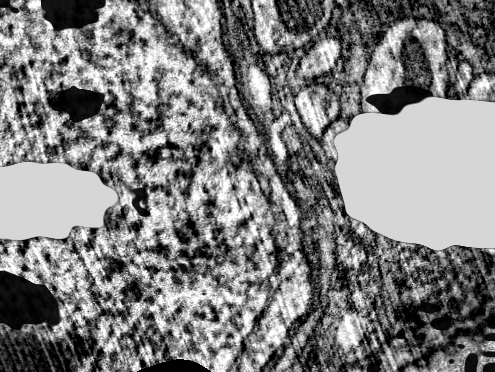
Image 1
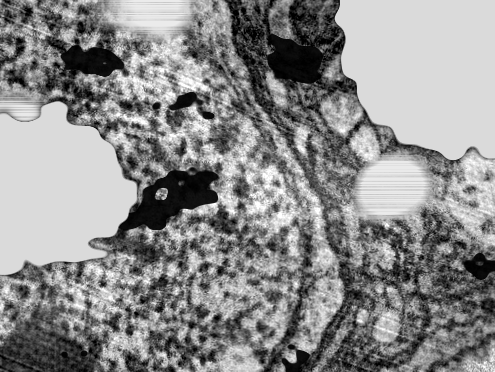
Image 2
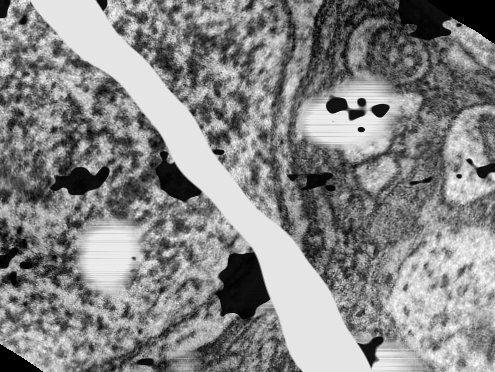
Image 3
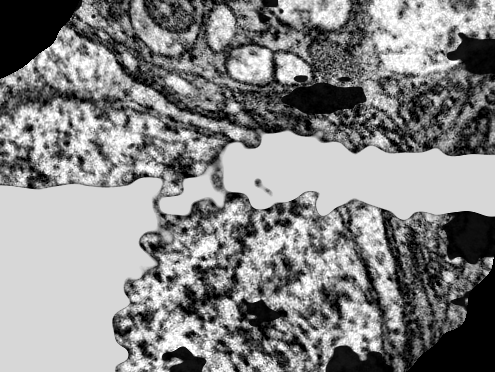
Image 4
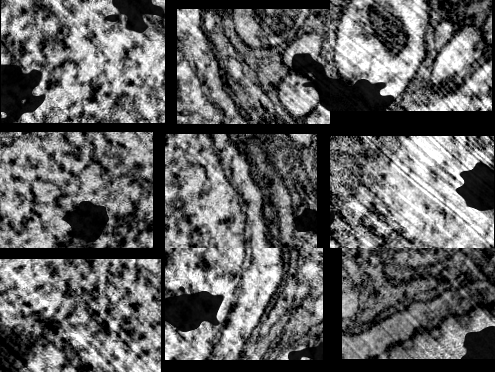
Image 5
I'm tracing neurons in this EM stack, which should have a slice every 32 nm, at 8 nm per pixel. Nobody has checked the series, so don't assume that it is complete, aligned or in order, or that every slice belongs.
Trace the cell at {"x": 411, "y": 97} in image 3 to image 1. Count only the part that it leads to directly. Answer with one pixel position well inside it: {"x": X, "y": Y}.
{"x": 321, "y": 59}

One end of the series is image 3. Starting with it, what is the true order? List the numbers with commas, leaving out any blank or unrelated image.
3, 5, 4, 2, 1

